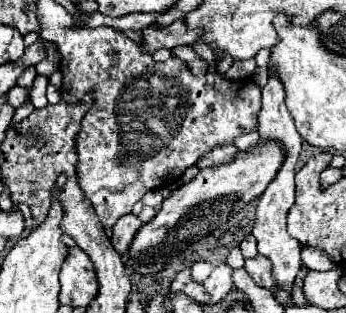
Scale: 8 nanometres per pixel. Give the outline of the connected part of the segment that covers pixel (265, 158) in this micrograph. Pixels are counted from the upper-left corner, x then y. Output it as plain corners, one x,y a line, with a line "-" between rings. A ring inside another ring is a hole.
262,140
246,152
238,152
230,162
200,170
194,180
172,192
172,196
162,202
162,210
154,216
152,222
142,226
142,232
138,232
134,244
130,246
130,256
124,260
126,268
136,274
160,272
192,242
202,240
212,230
226,224
228,218
242,210
248,202
262,196
266,186
274,180
274,174
282,166
284,158
286,150
280,142

